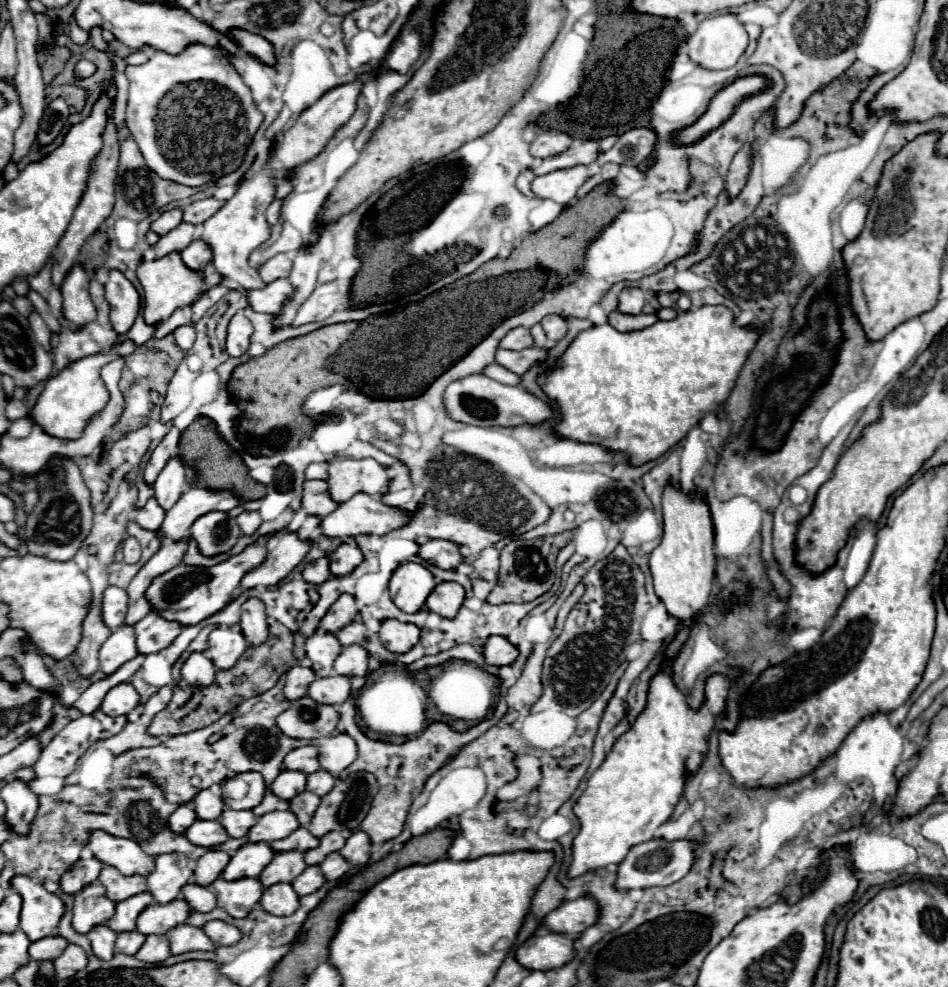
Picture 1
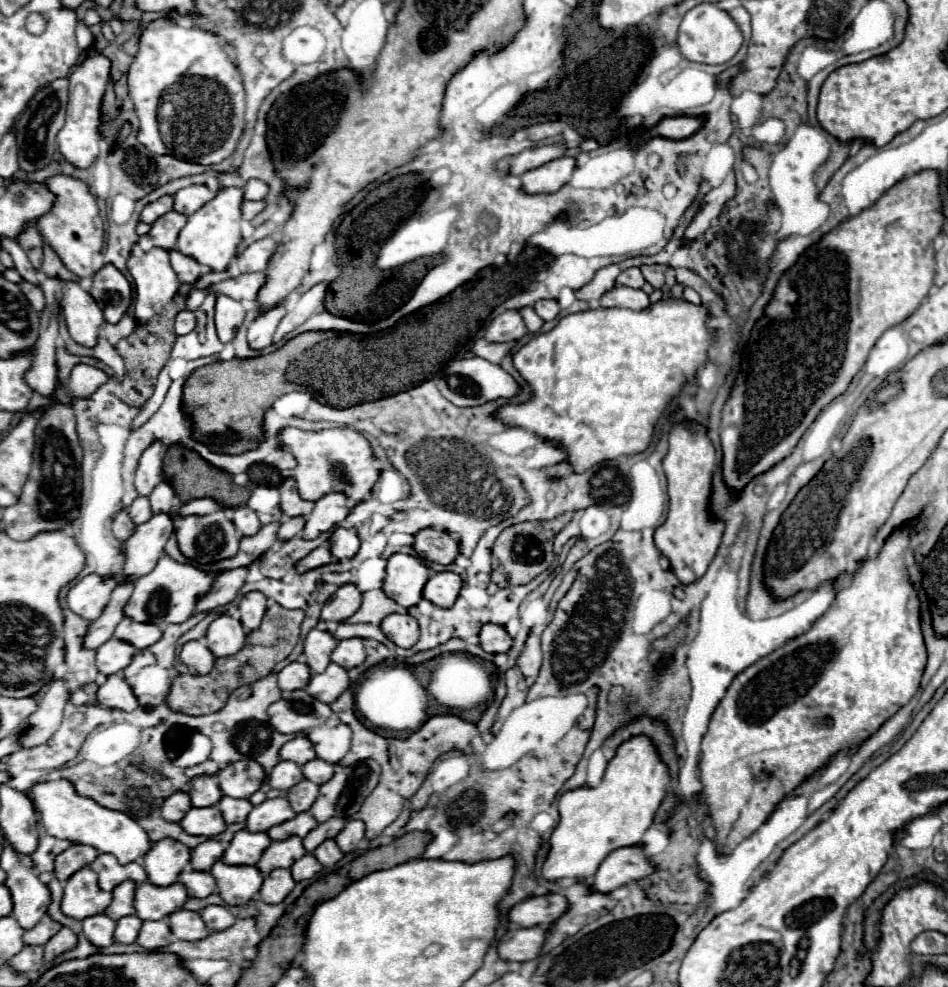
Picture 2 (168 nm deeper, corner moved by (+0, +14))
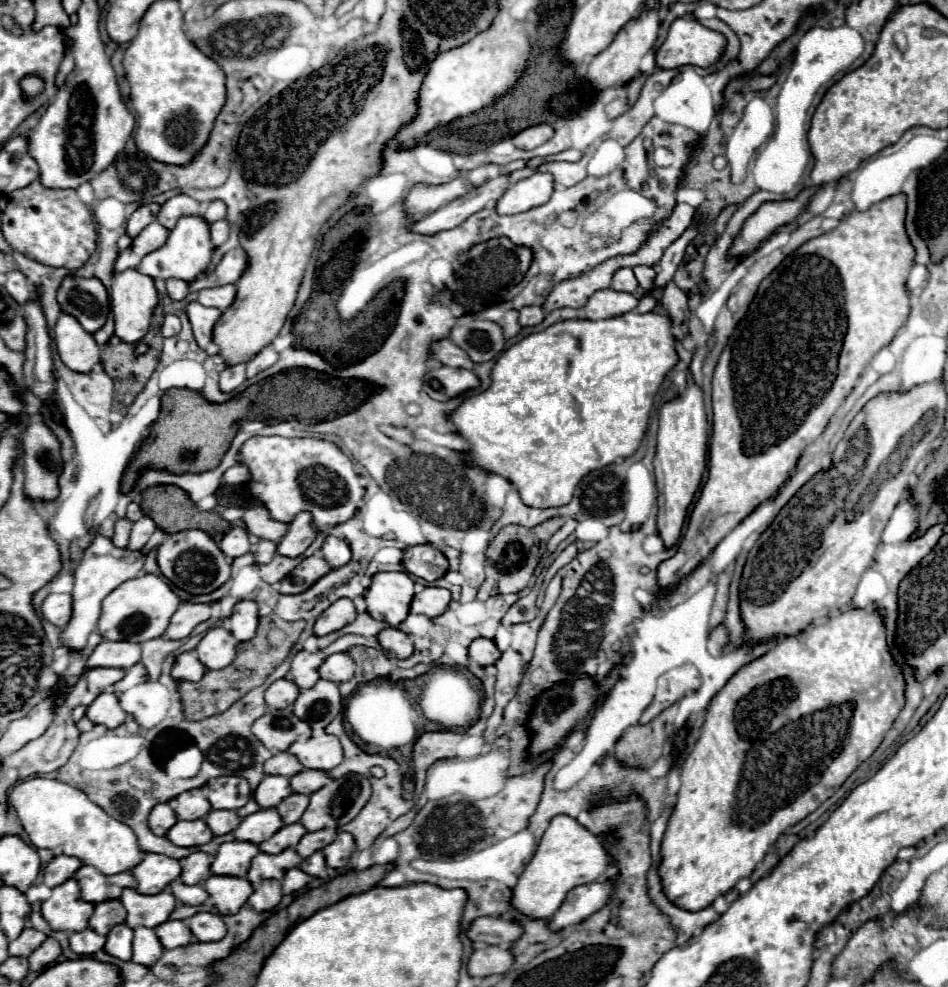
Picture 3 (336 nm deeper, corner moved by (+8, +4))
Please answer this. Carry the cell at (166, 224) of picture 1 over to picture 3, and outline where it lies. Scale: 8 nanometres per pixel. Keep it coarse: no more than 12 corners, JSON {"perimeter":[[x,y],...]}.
{"perimeter":[[158,204],[140,206],[128,220],[128,236],[138,236],[156,220]]}

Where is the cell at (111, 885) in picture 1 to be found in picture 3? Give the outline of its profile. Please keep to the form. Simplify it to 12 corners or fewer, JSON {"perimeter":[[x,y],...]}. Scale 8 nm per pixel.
{"perimeter":[[82,866],[74,878],[92,904],[120,898],[136,888],[130,872],[106,876]]}

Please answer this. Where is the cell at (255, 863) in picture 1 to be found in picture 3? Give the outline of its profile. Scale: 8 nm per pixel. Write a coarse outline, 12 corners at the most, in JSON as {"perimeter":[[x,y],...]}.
{"perimeter":[[224,842],[212,874],[246,876],[256,844]]}

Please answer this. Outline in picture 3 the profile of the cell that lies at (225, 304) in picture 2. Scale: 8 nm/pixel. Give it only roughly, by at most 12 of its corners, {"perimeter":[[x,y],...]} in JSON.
{"perimeter":[[190,302],[188,318],[202,350],[212,344],[212,324],[220,320],[218,308]]}

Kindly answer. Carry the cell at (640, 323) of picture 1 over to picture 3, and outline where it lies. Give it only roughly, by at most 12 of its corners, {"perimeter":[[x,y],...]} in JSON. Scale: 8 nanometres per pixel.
{"perimeter":[[612,288],[594,292],[584,306],[588,320],[636,310],[632,294]]}

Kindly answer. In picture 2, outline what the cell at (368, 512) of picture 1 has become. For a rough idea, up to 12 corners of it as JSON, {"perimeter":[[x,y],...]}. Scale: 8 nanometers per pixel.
{"perimeter":[[326,494],[306,516],[306,540],[342,522],[352,500]]}

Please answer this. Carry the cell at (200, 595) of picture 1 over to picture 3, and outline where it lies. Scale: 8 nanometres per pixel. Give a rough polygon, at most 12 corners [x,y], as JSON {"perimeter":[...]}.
{"perimeter":[[156,574],[126,580],[102,604],[104,640],[164,634],[182,604]]}

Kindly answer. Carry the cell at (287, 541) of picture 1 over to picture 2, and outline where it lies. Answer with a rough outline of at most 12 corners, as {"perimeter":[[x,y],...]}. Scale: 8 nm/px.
{"perimeter":[[248,568],[218,574],[212,588],[198,596],[194,612],[230,604]]}

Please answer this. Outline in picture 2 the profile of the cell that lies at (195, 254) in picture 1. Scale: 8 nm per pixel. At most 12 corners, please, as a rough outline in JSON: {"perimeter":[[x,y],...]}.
{"perimeter":[[170,252],[170,262],[182,284],[194,286],[202,272],[198,262]]}

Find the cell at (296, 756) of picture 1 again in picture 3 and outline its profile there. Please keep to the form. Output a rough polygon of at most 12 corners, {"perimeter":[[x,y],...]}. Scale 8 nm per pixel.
{"perimeter":[[276,752],[266,764],[266,774],[294,776],[304,766],[290,752]]}

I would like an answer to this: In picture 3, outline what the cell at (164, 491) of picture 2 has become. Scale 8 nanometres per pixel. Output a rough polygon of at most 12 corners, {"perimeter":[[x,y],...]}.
{"perimeter":[[142,516],[134,522],[128,548],[142,548],[156,524]]}

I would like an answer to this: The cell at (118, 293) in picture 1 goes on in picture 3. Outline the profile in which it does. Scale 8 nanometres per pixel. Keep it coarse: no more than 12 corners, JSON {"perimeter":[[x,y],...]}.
{"perimeter":[[66,276],[62,312],[100,330],[110,298],[98,278]]}

